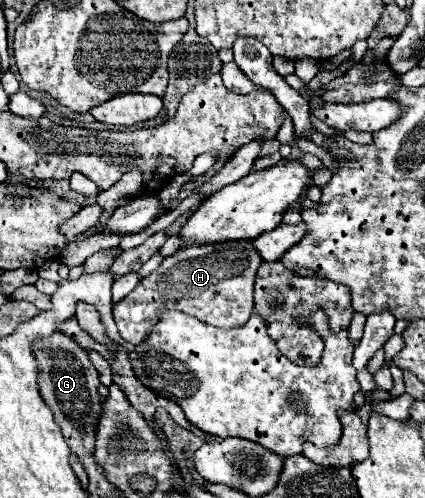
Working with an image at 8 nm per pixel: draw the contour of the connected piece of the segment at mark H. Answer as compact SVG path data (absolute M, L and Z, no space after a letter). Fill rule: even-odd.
M232 240L214 244L188 244L164 258L156 272L142 278L140 284L118 304L114 304L114 320L120 336L130 344L140 344L162 308L182 310L218 328L236 328L250 318L254 308L256 270L264 260L252 240Z

